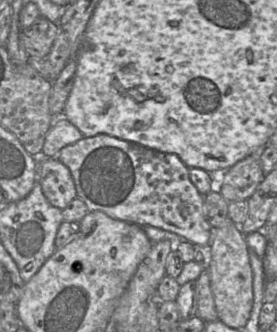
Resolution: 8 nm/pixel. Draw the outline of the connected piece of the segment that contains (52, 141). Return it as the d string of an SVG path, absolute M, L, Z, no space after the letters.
M60 115L55 119L53 117L53 125L46 135L43 149L34 157L38 164L48 158L57 158L63 147L73 144L83 137L82 132L64 115Z

